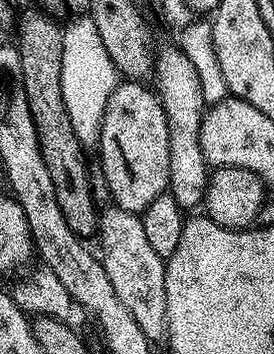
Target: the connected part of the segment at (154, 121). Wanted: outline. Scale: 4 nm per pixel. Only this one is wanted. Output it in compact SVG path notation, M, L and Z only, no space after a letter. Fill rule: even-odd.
M121 80L116 90L106 103L104 118L100 124L100 169L104 172L104 181L108 184L108 193L112 196L111 204L122 211L143 214L146 207L158 199L168 189L170 165L170 139L168 124L160 98L147 84L139 81Z

